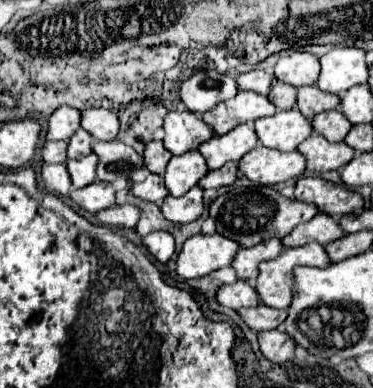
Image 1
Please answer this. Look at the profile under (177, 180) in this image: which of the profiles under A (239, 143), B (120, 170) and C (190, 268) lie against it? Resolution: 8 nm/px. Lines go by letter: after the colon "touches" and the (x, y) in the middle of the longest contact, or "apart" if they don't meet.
A: touches (204, 158)
B: apart
C: apart

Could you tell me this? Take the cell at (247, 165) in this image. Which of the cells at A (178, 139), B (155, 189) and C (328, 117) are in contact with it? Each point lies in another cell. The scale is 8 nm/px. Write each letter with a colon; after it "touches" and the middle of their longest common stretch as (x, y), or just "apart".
A: apart
B: apart
C: apart

